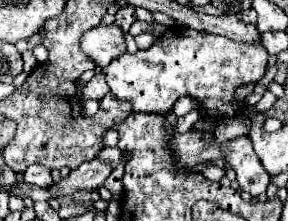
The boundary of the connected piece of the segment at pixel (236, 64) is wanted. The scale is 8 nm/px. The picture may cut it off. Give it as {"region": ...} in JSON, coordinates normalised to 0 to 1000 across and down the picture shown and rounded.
{"region":[[[608,113],[545,167],[517,222],[476,231],[469,249],[427,240],[385,276],[358,312],[358,339],[392,430],[427,457],[455,457],[469,511],[580,520],[628,430],[656,430],[684,457],[698,529],[788,538],[851,502],[851,448],[823,448],[823,475],[809,475],[816,412],[837,385],[913,357],[927,258],[934,240],[906,204],[823,195],[767,158],[691,149],[677,131]]]}

